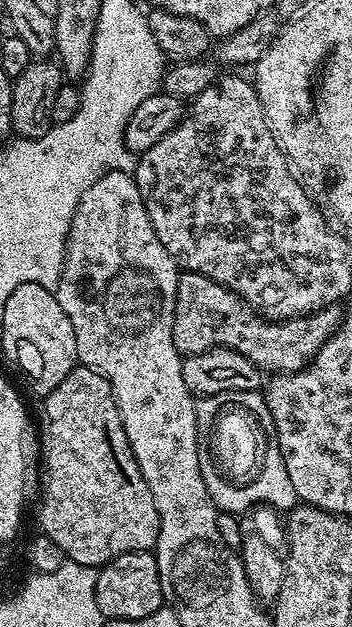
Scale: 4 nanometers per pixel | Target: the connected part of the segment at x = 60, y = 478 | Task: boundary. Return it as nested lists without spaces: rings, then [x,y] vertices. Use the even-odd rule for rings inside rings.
[[[76,366],[56,389],[52,389],[44,397],[46,403],[42,407],[42,467],[46,470],[46,480],[42,483],[42,504],[38,507],[38,523],[41,534],[47,535],[60,549],[64,549],[67,560],[79,562],[80,565],[88,565],[99,568],[103,563],[111,563],[116,557],[133,551],[148,551],[153,548],[158,539],[160,529],[160,517],[156,505],[152,501],[152,493],[140,473],[140,465],[136,465],[136,457],[132,453],[132,445],[128,441],[128,433],[124,433],[124,425],[120,421],[120,409],[114,400],[114,394],[110,388],[110,382],[100,373],[84,366]]]

